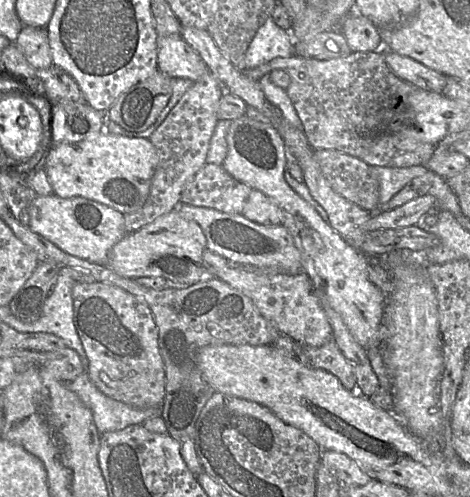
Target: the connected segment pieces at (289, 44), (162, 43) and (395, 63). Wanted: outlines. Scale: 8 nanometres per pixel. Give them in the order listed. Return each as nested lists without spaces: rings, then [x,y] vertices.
[[[270,17],[257,30],[244,60],[248,70],[270,62],[275,58],[287,58],[293,53],[294,40],[289,31],[279,27]]]
[[[159,36],[157,49],[158,69],[172,79],[186,78],[196,82],[209,71],[202,57],[181,36]]]
[[[386,51],[384,58],[392,72],[399,78],[422,89],[441,93],[445,88],[447,76],[423,64],[397,53]]]

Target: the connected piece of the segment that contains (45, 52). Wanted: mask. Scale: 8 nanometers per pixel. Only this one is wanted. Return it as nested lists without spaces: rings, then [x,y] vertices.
[[[23,26],[15,44],[34,68],[47,69],[53,65],[46,29]]]

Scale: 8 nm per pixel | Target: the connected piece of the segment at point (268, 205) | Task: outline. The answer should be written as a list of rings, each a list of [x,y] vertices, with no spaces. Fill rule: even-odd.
[[[253,189],[241,215],[250,221],[265,226],[281,226],[283,222],[282,212],[276,203],[264,193]]]

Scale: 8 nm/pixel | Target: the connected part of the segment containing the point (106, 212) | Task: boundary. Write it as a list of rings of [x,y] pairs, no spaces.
[[[36,195],[29,206],[29,228],[75,257],[108,265],[112,248],[126,234],[124,214],[105,204],[81,196],[61,198]]]

